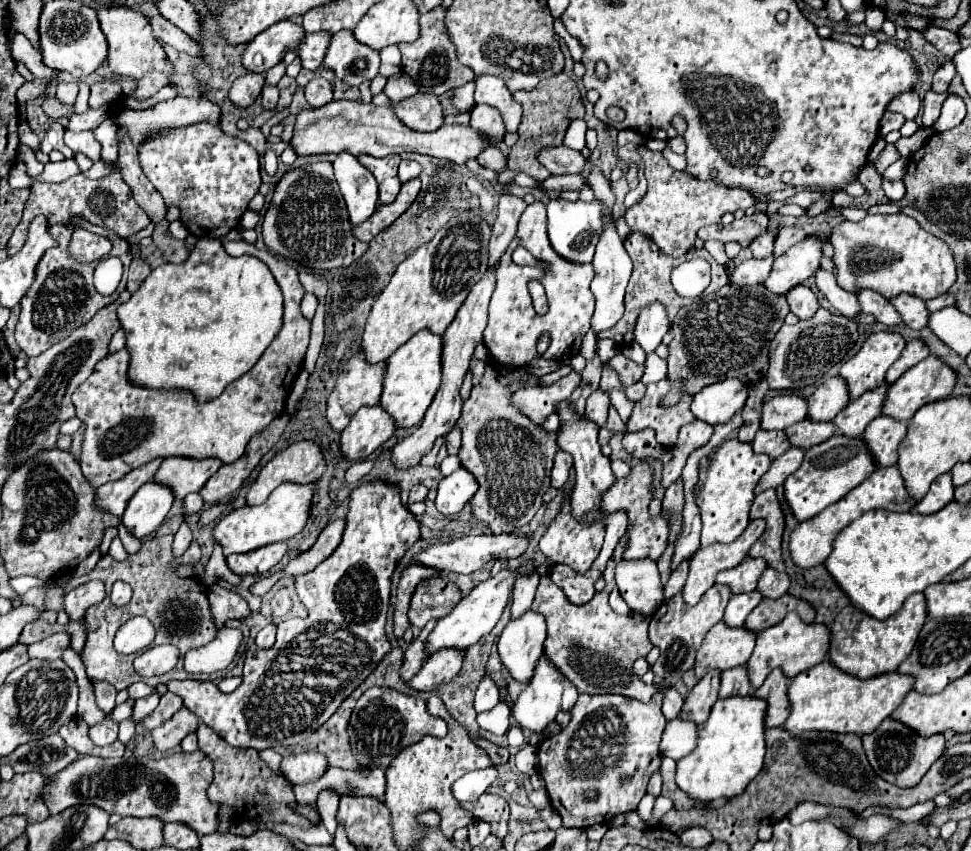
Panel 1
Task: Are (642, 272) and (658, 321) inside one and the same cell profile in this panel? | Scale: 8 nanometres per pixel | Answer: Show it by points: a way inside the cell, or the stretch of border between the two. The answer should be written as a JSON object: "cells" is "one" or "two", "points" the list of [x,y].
{"cells":"two","points":[[632,330],[640,310],[643,310],[647,305],[655,301],[663,302],[666,305],[669,319],[672,320]]}

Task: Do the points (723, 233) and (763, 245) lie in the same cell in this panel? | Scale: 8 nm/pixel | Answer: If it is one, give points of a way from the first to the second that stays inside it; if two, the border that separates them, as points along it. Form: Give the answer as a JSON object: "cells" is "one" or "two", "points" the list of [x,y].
{"cells":"two","points":[[749,246],[753,242],[753,239],[755,239],[755,237],[758,237],[761,233],[764,233],[768,230]]}

